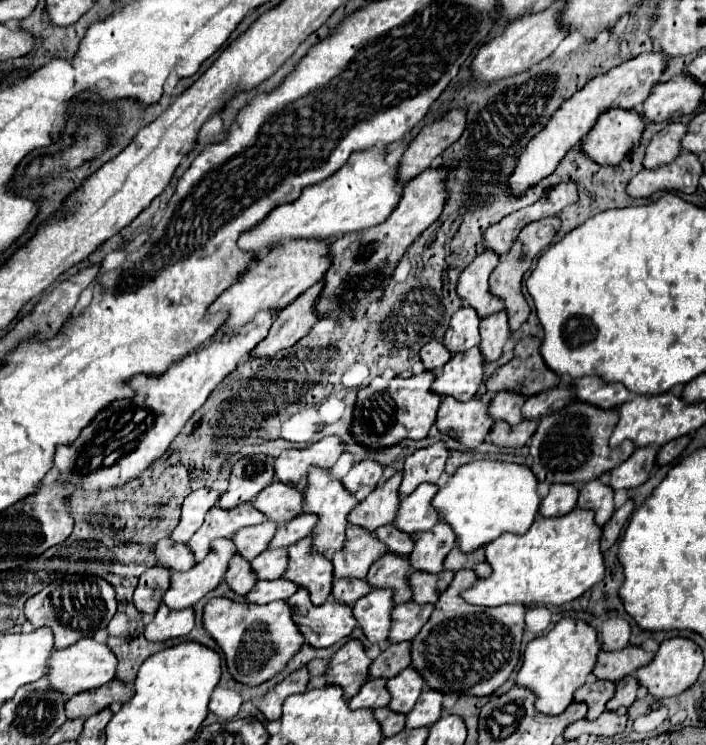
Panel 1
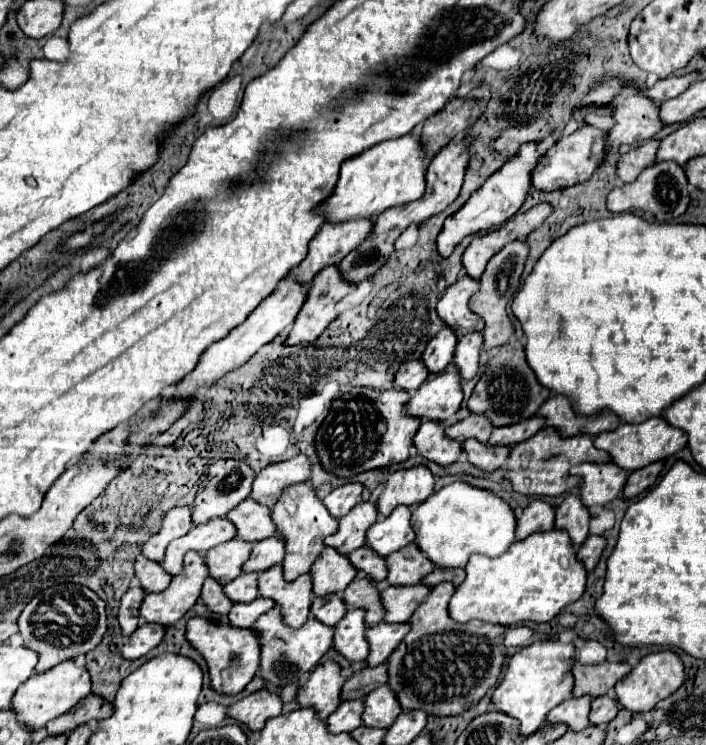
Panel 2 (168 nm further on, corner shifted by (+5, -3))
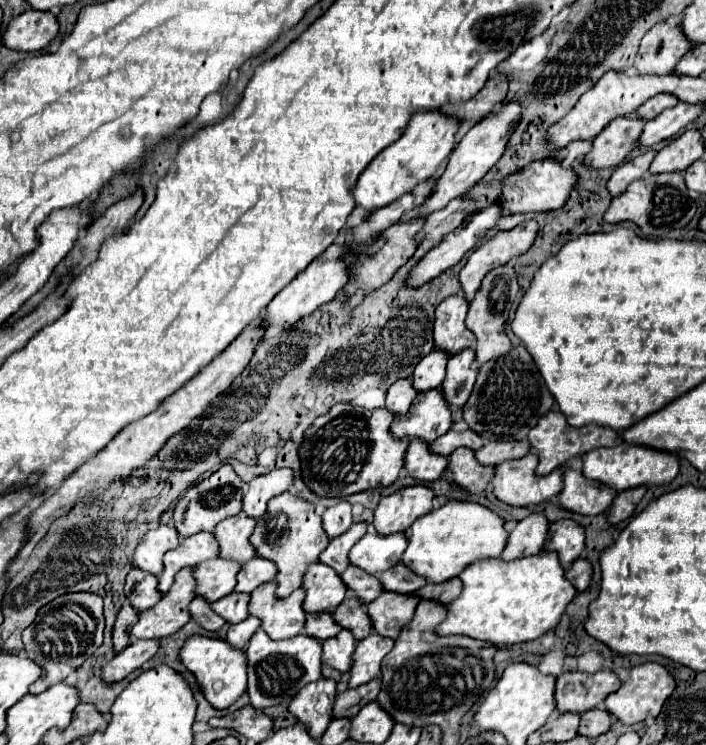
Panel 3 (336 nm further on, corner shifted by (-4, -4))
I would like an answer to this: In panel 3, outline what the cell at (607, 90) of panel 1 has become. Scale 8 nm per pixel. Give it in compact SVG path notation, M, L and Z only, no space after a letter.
M492 201L490 203L490 207L486 207L484 211L478 211L478 213L474 213L474 215L470 215L460 227L456 227L452 233L448 233L444 239L442 239L442 243L440 245L436 245L434 249L430 249L420 261L418 261L418 265L410 271L410 277L408 277L408 283L412 285L412 287L418 287L418 285L424 285L424 283L428 283L430 279L434 279L434 277L438 277L440 273L444 273L446 269L450 269L450 267L454 267L462 257L464 257L464 253L466 251L470 251L496 223L498 223L498 219L502 217L502 211L500 211L500 201Z

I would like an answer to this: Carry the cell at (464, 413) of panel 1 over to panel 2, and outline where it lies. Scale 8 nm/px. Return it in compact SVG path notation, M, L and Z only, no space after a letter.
M421 422L413 438L413 446L425 460L439 466L449 466L459 460L463 450L459 450L459 442L449 442L449 438L443 438L443 430L445 426L431 426L431 422Z

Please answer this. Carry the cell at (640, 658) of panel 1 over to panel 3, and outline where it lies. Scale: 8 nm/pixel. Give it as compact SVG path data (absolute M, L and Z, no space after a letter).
M602 669L596 673L570 671L558 675L556 681L556 705L560 713L584 713L594 707L600 707L604 699L620 687L620 677Z

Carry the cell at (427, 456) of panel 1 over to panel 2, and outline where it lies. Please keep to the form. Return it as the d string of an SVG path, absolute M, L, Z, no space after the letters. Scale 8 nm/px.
M425 466L397 470L387 478L383 492L375 500L377 512L381 516L387 516L399 504L413 506L413 504L425 502L433 494L433 484L435 484L435 478Z

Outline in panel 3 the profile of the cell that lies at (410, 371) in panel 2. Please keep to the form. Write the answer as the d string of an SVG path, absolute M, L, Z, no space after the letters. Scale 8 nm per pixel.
M398 379L392 383L386 395L386 409L394 411L396 415L404 415L412 401L416 399L416 391L412 391L412 379Z

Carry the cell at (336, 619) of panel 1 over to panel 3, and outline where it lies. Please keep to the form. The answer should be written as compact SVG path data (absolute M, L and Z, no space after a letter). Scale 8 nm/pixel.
M258 629L246 647L246 655L248 695L250 705L256 709L288 703L302 687L322 677L322 643L316 643L316 639L308 639L308 635L296 635L292 639L274 641L268 639L268 635L264 635L264 629Z

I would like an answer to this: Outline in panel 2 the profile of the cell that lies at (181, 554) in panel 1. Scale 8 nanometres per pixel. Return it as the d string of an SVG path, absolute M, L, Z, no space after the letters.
M137 556L135 558L135 576L139 580L139 586L149 594L149 592L163 592L169 582L171 576L163 570L163 566L159 562L147 562L147 558Z

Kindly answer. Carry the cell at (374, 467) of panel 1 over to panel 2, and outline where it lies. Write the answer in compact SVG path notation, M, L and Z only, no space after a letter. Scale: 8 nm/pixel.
M345 484L345 486L335 488L333 492L329 492L323 498L323 504L325 504L327 512L333 518L341 518L341 516L345 516L355 506L355 502L361 496L361 492L363 492L361 484Z

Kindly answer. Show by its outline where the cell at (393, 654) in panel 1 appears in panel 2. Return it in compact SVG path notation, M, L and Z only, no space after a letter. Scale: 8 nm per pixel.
M381 664L377 668L369 668L365 666L363 670L355 672L341 690L341 700L363 700L371 690L375 690L377 686L387 684L387 666Z

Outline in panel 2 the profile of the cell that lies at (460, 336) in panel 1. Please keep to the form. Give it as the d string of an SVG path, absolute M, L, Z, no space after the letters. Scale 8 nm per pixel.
M441 330L435 338L429 340L429 344L421 356L429 374L439 374L449 366L453 352L455 352L455 342L457 342L457 338L455 338L455 334L451 334L451 330Z

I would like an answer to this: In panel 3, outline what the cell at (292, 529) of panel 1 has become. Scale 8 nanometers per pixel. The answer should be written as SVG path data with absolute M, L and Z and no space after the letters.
M254 557L254 559L250 559L248 563L242 565L242 569L238 573L238 585L236 585L234 591L250 593L258 585L268 583L268 581L274 581L276 579L274 575L276 575L276 565L270 559Z

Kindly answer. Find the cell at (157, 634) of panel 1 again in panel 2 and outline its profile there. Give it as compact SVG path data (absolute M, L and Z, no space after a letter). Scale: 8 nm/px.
M139 626L123 644L121 658L125 660L137 660L145 656L149 650L153 650L165 636L163 626Z

